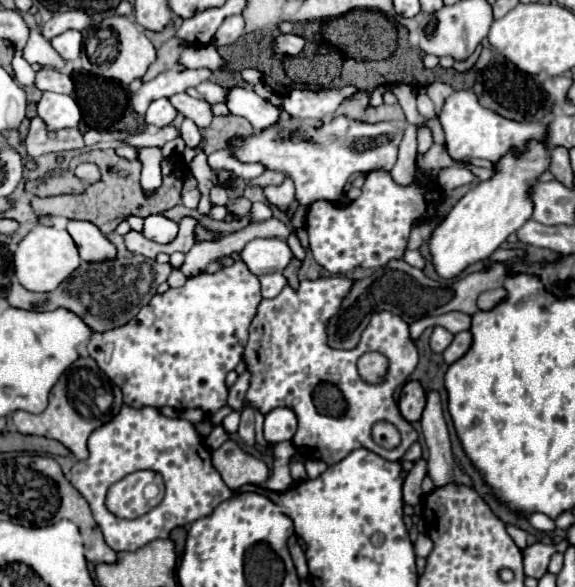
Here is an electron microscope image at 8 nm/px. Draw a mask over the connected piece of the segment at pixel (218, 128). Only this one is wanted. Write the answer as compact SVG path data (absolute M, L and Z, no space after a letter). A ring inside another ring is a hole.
M215 116L213 124L207 130L201 130L205 138L205 152L215 152L225 148L231 136L249 136L253 134L253 126L241 116Z

